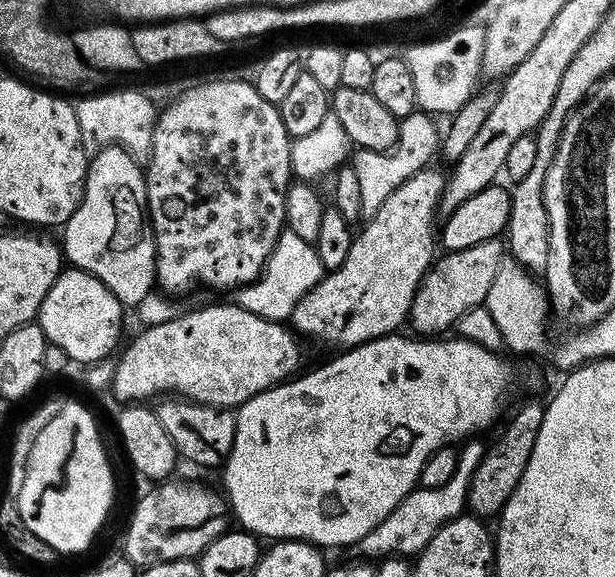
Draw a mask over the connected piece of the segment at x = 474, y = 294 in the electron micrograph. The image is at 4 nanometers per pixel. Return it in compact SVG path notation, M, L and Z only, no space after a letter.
M486 239L486 243L474 243L474 247L466 247L462 251L445 252L444 257L437 256L433 260L424 278L420 280L418 291L414 295L414 303L408 312L408 321L420 335L444 335L449 332L455 321L460 321L471 309L480 309L486 295L490 291L490 283L494 283L494 275L498 275L501 265L506 260L506 245L500 239Z

